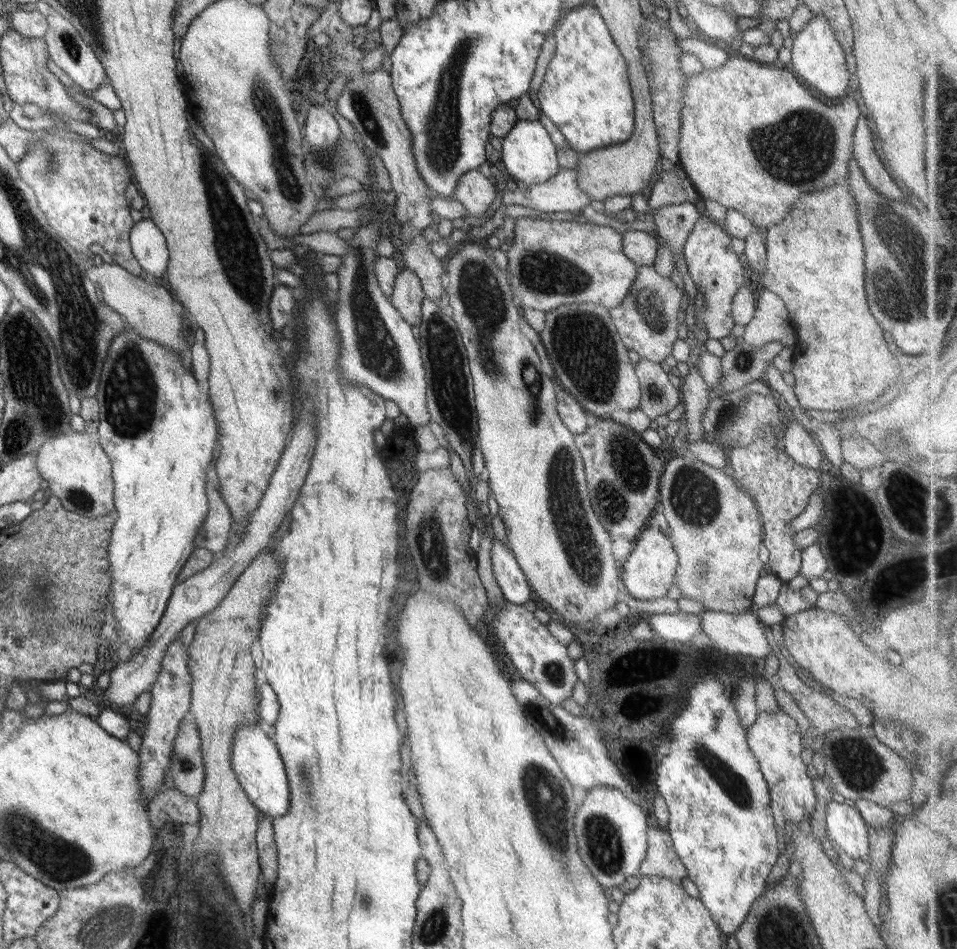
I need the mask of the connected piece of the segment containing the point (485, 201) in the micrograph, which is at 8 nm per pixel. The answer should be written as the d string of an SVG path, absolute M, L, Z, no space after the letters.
M476 169L470 170L457 180L453 195L463 204L468 215L480 218L496 200L495 181Z

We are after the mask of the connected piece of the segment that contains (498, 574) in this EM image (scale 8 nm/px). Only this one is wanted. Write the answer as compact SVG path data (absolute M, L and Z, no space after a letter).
M495 538L491 546L491 559L492 570L504 598L517 605L528 602L531 590L512 550Z

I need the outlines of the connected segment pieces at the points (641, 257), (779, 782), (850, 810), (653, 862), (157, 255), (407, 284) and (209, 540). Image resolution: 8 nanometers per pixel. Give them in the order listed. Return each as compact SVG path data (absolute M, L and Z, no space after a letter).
M627 230L623 234L624 254L638 267L652 267L657 257L659 240L655 234Z
M782 708L773 713L759 713L754 724L747 728L748 744L770 787L774 818L780 822L786 820L799 824L804 818L812 816L816 806L814 783L806 773L809 767L802 761L802 752L805 749L802 745L803 736L796 720Z
M833 800L827 804L826 836L856 861L869 861L869 832L855 807Z
M649 827L646 859L640 865L639 876L641 875L663 877L674 883L688 878L686 866L678 859L666 829Z
M152 218L142 219L132 227L130 242L136 260L151 280L160 279L169 263L169 250L163 232Z
M406 268L399 271L390 298L391 303L410 326L423 324L421 309L426 298L420 279L411 270Z
M215 460L206 469L206 494L208 500L207 517L195 538L194 548L207 548L213 554L222 554L232 532L233 516L219 493L220 480L216 472Z

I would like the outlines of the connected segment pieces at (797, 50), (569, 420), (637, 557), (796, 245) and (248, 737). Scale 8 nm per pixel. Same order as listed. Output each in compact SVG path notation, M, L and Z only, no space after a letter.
M813 16L808 22L808 26L793 36L789 67L798 72L798 76L804 78L810 86L814 86L816 90L820 90L826 96L844 98L846 88L853 82L852 75L848 73L845 52L836 39L828 19L825 19L824 16Z
M557 386L557 411L565 426L572 432L572 435L586 433L588 423L593 419L588 411L582 407L566 389Z
M650 524L634 541L633 551L621 564L624 582L630 595L638 600L666 597L675 584L678 555L671 540L654 524Z
M847 179L830 185L818 192L806 192L798 197L791 212L783 217L783 221L763 231L767 248L765 276L760 280L761 288L768 289L779 296L787 306L791 320L799 332L800 346L794 349L800 354L826 354L832 356L796 356L796 378L794 393L800 407L812 409L819 417L834 418L845 415L854 406L864 406L876 400L896 378L880 378L880 376L898 376L900 364L892 362L894 356L886 346L882 327L876 322L866 304L864 292L864 245L860 225Z
M258 721L257 724L239 726L233 736L232 752L233 771L250 802L273 820L284 816L289 811L291 799L285 764L277 744L266 736Z

